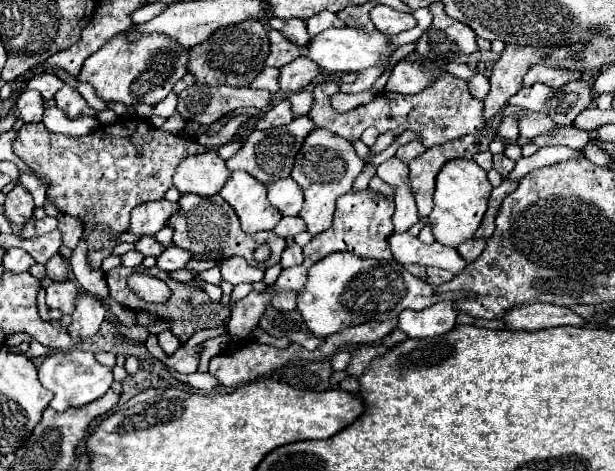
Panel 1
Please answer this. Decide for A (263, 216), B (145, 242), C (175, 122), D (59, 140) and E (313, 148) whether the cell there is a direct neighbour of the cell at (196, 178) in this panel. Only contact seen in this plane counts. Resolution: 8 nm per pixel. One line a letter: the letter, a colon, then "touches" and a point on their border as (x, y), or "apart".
A: touches (225, 182)
B: apart
C: apart
D: touches (183, 159)
E: apart

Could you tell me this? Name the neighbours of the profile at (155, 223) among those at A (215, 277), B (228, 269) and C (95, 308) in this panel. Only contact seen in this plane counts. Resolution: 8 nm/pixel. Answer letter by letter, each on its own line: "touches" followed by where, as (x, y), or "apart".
A: apart
B: apart
C: apart

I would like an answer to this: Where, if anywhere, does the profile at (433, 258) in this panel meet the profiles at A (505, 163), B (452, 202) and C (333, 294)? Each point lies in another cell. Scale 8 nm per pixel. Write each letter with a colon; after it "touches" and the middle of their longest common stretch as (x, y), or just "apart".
A: apart
B: touches (445, 245)
C: touches (398, 261)

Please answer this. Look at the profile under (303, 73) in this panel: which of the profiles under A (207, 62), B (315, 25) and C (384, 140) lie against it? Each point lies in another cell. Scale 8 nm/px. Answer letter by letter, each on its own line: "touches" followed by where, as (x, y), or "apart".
A: apart
B: apart
C: apart

